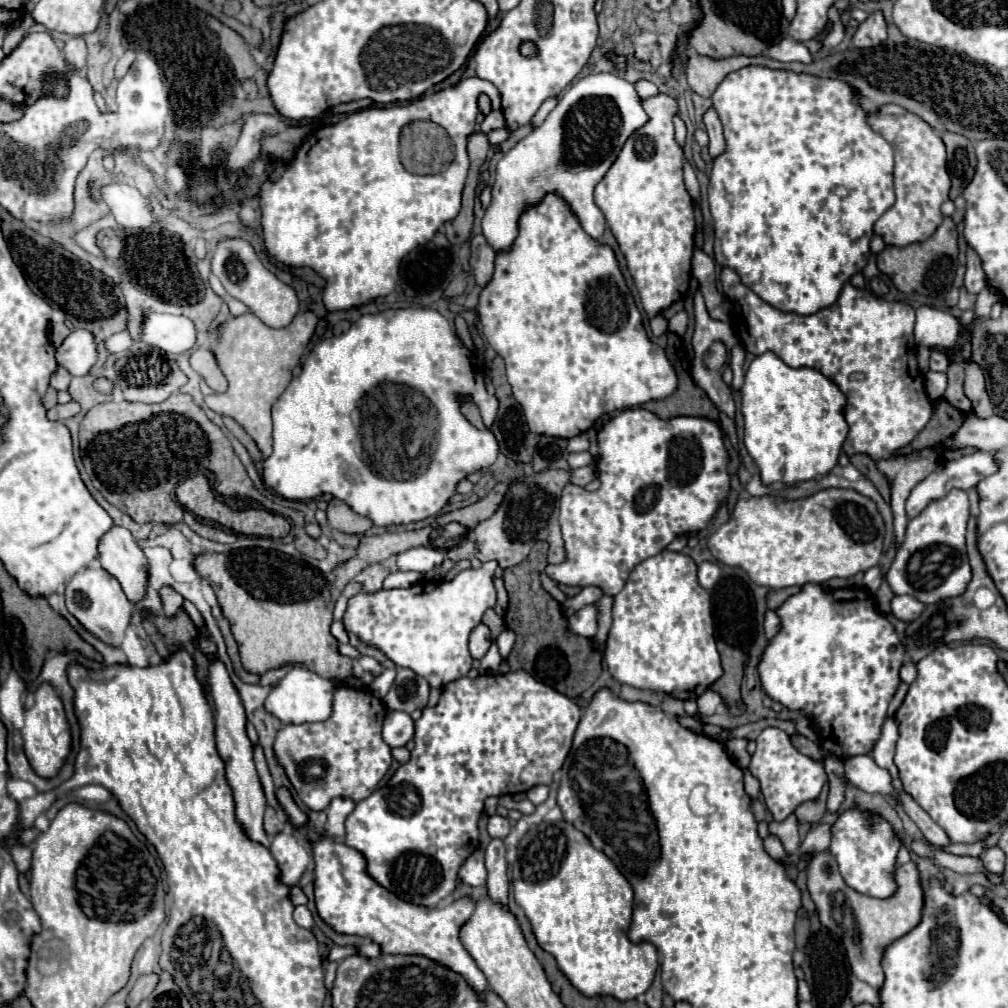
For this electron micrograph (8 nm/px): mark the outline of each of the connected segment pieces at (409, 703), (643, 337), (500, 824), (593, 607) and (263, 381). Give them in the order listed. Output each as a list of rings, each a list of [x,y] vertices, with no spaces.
[[[397,668],[397,678],[383,698],[385,708],[401,710],[411,714],[413,710],[421,710],[427,706],[429,700],[429,684],[415,672],[407,668]]]
[[[555,192],[545,194],[539,202],[527,206],[521,216],[519,216],[519,234],[513,242],[513,246],[509,250],[497,252],[495,254],[495,272],[493,278],[489,280],[489,284],[481,290],[479,294],[479,304],[477,304],[477,312],[479,312],[479,320],[483,326],[483,336],[489,342],[489,346],[505,360],[505,368],[507,368],[507,380],[513,388],[513,396],[515,400],[521,404],[527,426],[537,432],[537,434],[545,434],[545,436],[559,436],[559,438],[573,438],[577,434],[587,432],[595,420],[599,420],[603,414],[611,414],[615,410],[623,410],[623,408],[635,408],[641,406],[645,402],[651,400],[663,400],[669,394],[675,392],[677,388],[677,374],[675,368],[671,366],[671,362],[665,356],[665,350],[657,344],[653,344],[643,328],[641,322],[641,314],[635,306],[635,300],[625,284],[625,278],[621,274],[621,268],[617,264],[615,252],[609,244],[599,242],[595,238],[591,238],[577,214],[569,208],[569,204]]]
[[[497,814],[489,818],[487,832],[489,832],[489,836],[491,836],[491,838],[507,838],[509,830],[511,830],[511,824],[509,824],[509,820],[507,820],[507,818],[497,816]]]
[[[589,604],[581,610],[577,610],[569,618],[571,632],[575,632],[579,636],[585,636],[585,638],[593,638],[597,634],[597,614],[599,614],[597,604]]]
[[[311,310],[297,312],[293,322],[279,330],[265,326],[255,314],[245,312],[223,322],[213,336],[211,352],[215,354],[215,360],[225,374],[229,388],[225,394],[213,394],[211,398],[205,398],[205,402],[217,414],[235,418],[255,440],[263,460],[271,454],[271,406],[291,382],[291,372],[301,362],[315,326],[317,316]]]

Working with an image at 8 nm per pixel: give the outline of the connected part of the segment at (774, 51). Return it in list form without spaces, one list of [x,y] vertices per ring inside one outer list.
[[[783,38],[777,44],[771,44],[767,50],[767,56],[779,62],[801,62],[801,64],[811,64],[811,52],[805,48],[805,44],[791,40],[791,38]]]

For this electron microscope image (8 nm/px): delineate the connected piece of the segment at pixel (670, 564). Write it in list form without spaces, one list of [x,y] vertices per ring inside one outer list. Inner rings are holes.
[[[663,550],[661,554],[651,556],[635,566],[625,588],[615,596],[613,626],[609,630],[603,658],[611,676],[617,682],[635,688],[665,692],[679,700],[701,696],[723,674],[719,652],[715,648],[715,638],[713,638],[709,592],[699,586],[697,564],[689,556]]]

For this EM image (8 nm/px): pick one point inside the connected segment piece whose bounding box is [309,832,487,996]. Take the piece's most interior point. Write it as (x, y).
(347, 898)

